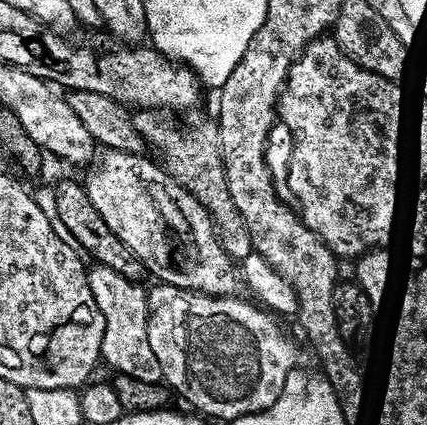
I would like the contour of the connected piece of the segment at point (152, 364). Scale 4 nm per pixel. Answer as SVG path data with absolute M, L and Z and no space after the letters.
M95 265L92 268L88 275L86 272L85 287L101 320L99 353L102 362L107 362L112 367L112 372L144 379L150 383L156 382L157 364L147 344L144 288L135 287L139 285L108 267Z

